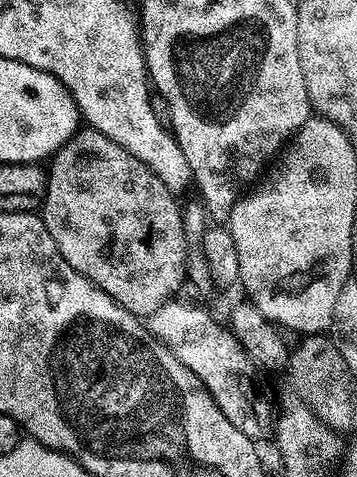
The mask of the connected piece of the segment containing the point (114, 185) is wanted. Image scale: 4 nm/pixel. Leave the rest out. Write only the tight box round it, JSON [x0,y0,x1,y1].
[42,130,190,318]

